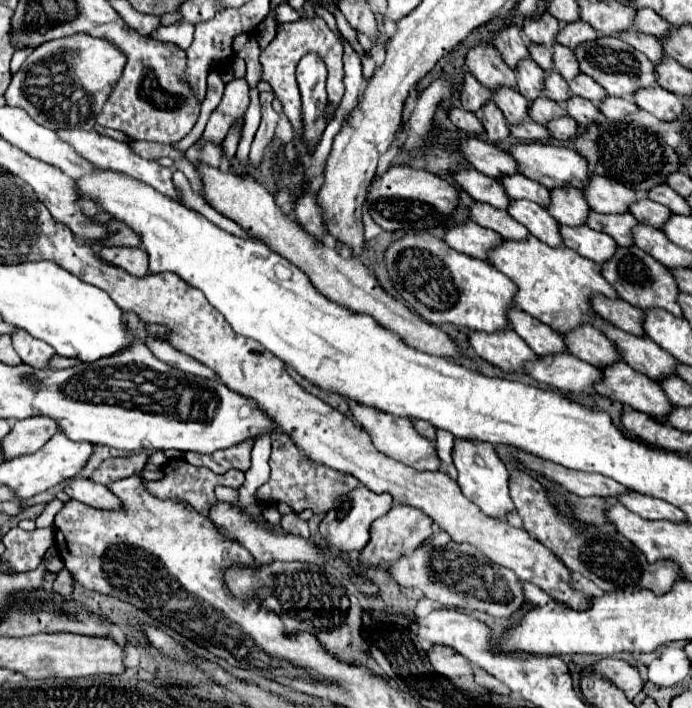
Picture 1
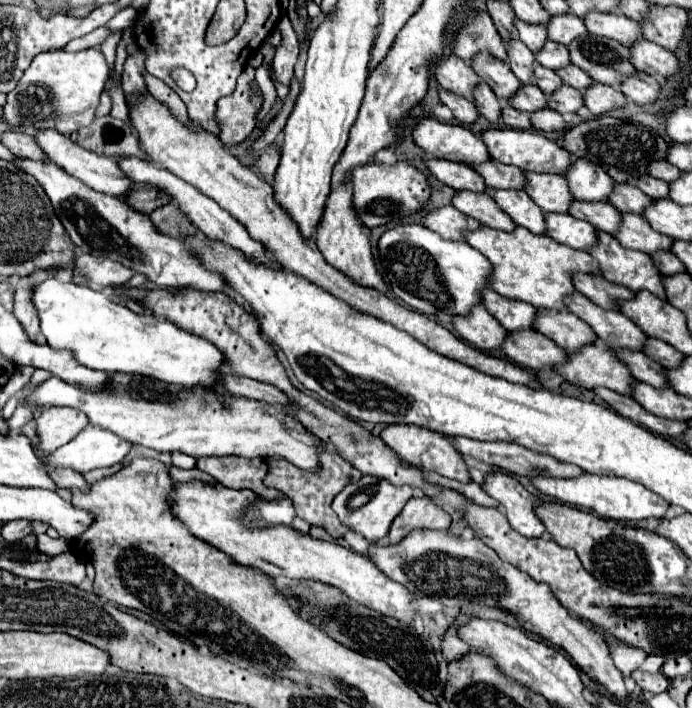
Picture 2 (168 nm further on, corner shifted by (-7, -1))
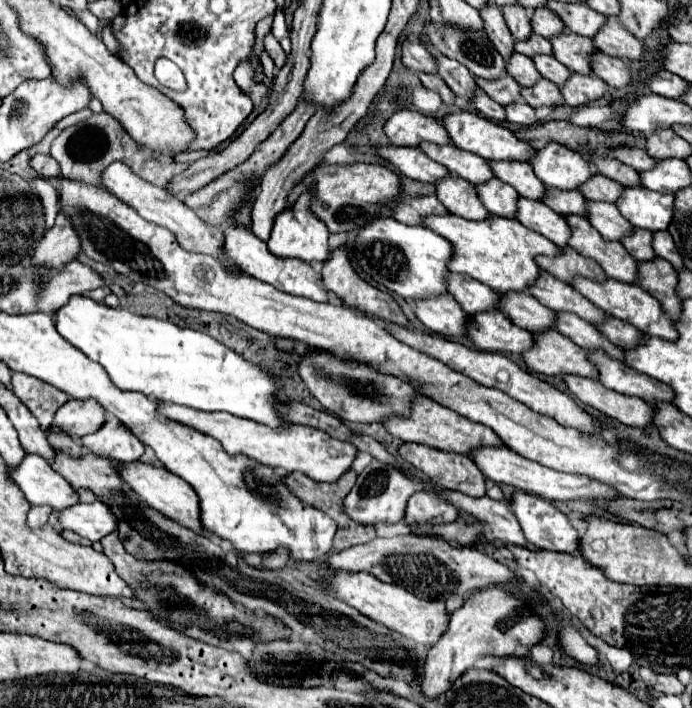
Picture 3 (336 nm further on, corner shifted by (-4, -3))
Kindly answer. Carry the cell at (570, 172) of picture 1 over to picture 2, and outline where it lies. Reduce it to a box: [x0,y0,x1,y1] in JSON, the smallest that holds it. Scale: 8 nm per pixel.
[480,127,570,175]

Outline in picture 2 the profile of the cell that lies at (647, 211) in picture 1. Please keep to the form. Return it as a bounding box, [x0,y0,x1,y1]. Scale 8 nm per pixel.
[608,183,648,213]

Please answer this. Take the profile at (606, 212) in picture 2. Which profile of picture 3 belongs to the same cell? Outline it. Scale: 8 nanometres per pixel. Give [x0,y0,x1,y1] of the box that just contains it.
[545,189,589,217]

